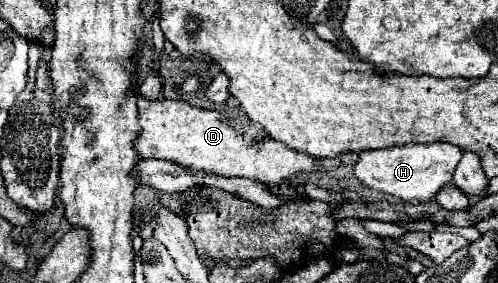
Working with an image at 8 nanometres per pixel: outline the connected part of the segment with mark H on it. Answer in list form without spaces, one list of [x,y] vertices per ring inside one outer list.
[[[449,142],[405,144],[381,150],[365,150],[355,164],[355,176],[377,192],[385,192],[403,202],[433,202],[437,192],[453,178],[453,170],[461,160],[461,148]]]

